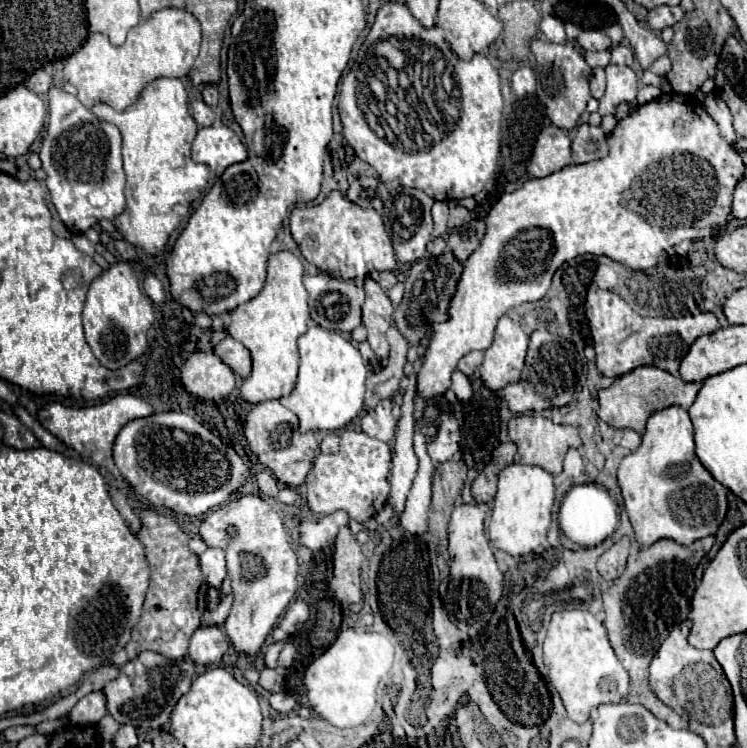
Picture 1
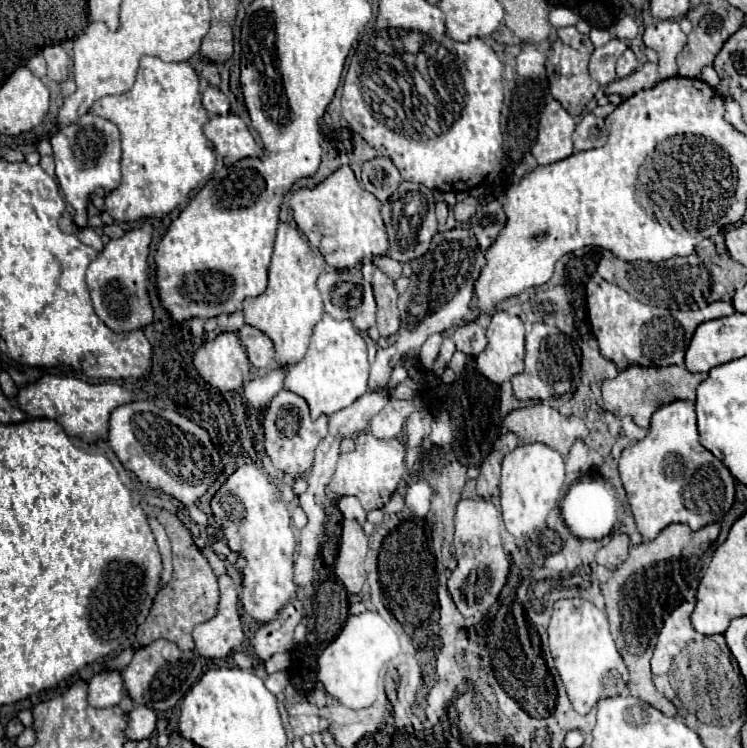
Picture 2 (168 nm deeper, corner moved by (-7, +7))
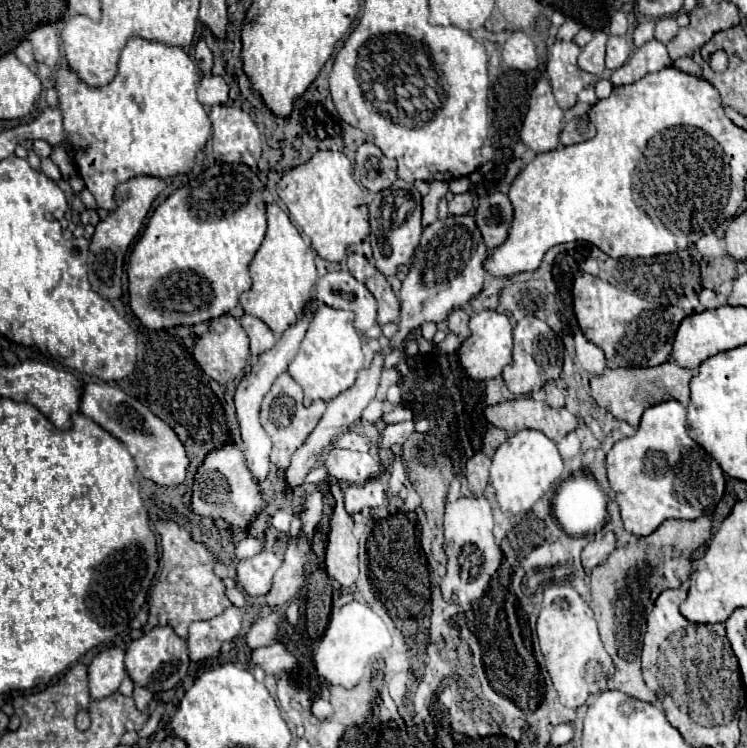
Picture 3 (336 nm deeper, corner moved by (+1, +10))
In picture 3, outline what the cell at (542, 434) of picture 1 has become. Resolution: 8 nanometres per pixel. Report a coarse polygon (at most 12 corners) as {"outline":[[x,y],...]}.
{"outline":[[532,398],[486,408],[496,428],[540,430],[560,442],[578,426],[568,410]]}

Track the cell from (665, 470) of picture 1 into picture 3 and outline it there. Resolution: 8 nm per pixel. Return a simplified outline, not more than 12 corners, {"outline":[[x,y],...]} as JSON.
{"outline":[[678,400],[650,406],[612,446],[624,528],[710,516],[720,464]]}

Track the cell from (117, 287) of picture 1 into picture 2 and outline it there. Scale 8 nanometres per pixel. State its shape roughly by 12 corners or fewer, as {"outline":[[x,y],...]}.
{"outline":[[152,223],[110,239],[86,271],[114,331],[152,321]]}

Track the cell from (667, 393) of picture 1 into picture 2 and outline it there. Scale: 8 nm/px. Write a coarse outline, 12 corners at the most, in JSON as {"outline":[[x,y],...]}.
{"outline":[[628,367],[602,383],[604,407],[648,429],[658,405],[696,399],[706,373]]}

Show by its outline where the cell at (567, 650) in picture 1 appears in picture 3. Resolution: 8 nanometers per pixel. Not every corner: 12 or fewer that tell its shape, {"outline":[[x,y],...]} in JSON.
{"outline":[[544,590],[536,632],[564,706],[606,688],[614,662],[592,608]]}

